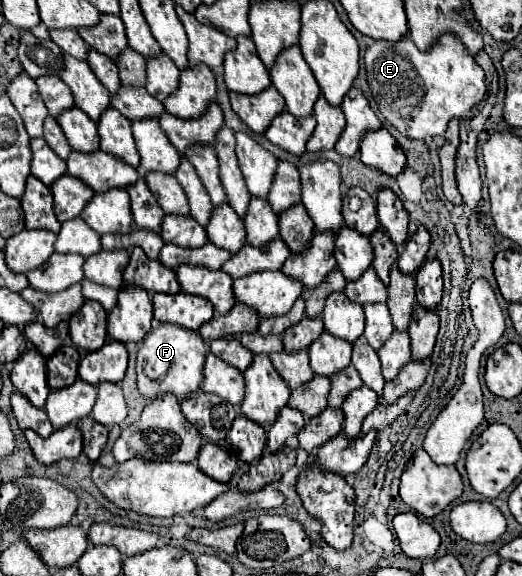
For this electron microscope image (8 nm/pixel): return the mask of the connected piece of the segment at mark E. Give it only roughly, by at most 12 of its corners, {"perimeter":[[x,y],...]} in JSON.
{"perimeter":[[454,35],[364,55],[382,117],[430,141],[484,99],[484,71]]}

